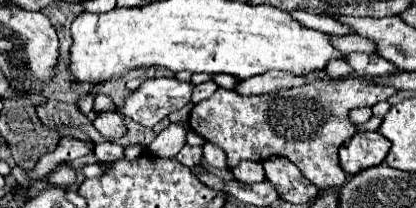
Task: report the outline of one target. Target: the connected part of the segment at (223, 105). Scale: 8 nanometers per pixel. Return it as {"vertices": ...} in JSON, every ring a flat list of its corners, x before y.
{"vertices":[[360,76,340,80,322,78,298,88,260,96,240,96,232,90,218,88,210,98,192,108,188,124,206,142,224,150,228,168,236,168,242,160,264,162,272,156,282,156,296,164,306,180,326,190,342,186,348,178,346,170,338,164,338,148,356,134,356,124,348,118,350,110,374,106,396,92,394,86,376,84]]}

